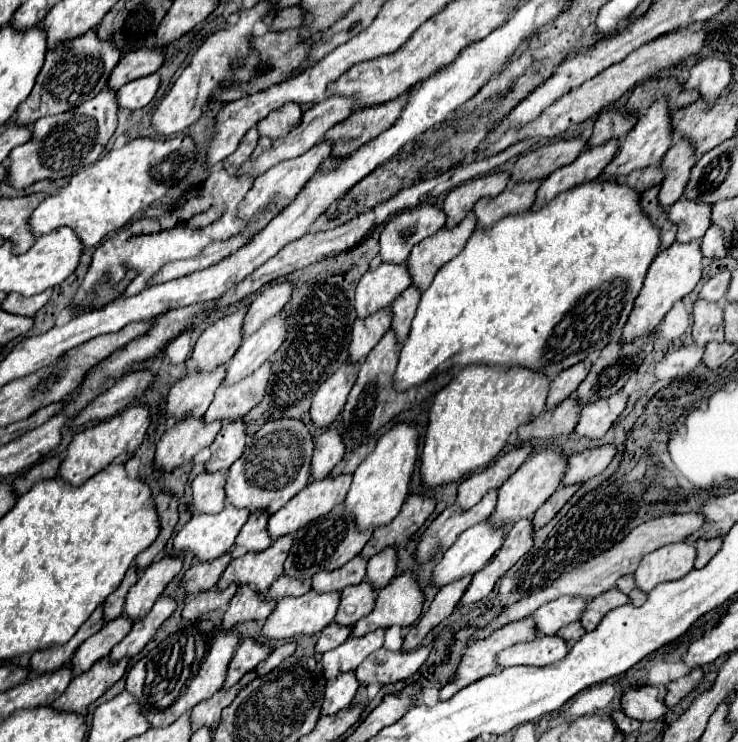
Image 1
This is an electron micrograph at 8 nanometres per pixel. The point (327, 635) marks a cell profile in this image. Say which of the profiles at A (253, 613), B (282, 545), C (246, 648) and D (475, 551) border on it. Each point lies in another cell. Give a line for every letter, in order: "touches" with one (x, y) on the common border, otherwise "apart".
A: apart
B: apart
C: apart
D: apart

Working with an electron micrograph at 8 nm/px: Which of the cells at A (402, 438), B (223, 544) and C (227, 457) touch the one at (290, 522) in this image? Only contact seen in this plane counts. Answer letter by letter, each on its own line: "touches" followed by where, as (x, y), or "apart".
A: touches (348, 490)
B: apart
C: apart

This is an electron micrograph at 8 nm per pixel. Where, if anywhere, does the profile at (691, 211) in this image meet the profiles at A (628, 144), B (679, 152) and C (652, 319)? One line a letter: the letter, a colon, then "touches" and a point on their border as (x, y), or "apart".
A: apart
B: touches (672, 204)
C: touches (687, 242)

